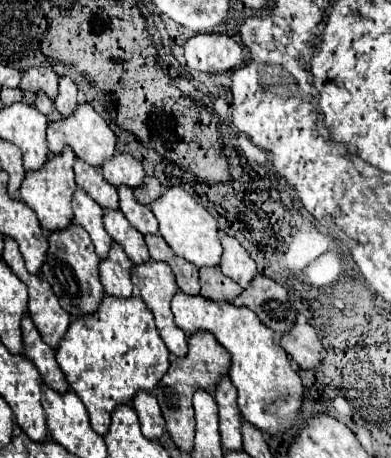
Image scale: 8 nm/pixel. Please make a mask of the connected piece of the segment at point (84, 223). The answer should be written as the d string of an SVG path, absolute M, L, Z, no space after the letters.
M75 189L75 193L73 193L73 215L75 215L73 217L75 223L81 225L89 233L89 237L95 245L95 253L105 259L109 245L111 245L111 237L103 229L101 207L93 199L89 199L89 195L85 195L85 191Z

